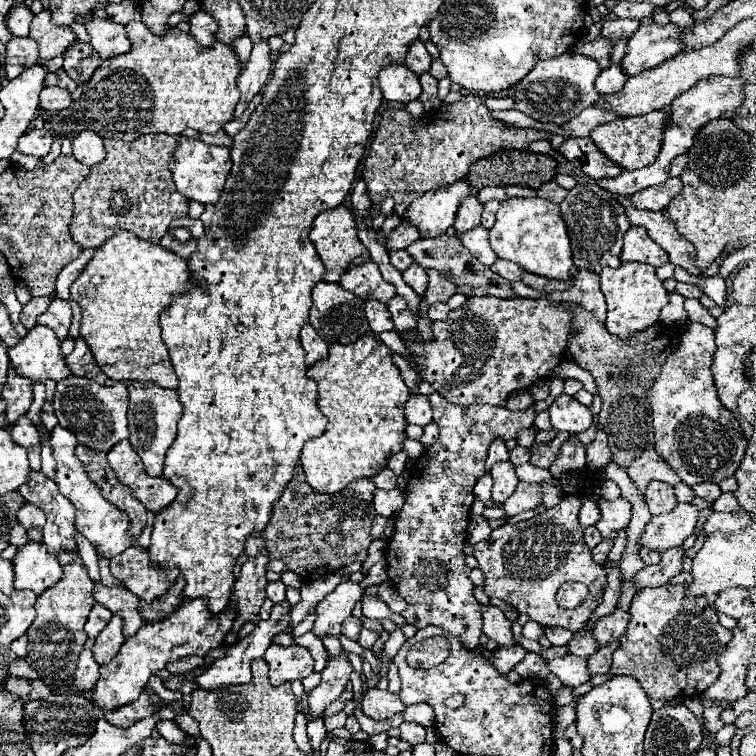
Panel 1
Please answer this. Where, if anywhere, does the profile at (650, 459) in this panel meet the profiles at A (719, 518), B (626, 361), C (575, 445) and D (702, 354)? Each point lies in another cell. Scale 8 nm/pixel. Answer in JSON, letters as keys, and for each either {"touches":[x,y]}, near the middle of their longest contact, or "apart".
{"A":"apart","B":{"touches":[638,457]},"C":"apart","D":{"touches":[667,463]}}

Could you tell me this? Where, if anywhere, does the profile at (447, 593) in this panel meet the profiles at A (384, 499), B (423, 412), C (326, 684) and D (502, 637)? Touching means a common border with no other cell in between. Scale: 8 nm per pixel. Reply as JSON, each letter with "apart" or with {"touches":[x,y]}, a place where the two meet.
{"A":{"touches":[402,504]},"B":{"touches":[431,408]},"C":"apart","D":{"touches":[481,619]}}

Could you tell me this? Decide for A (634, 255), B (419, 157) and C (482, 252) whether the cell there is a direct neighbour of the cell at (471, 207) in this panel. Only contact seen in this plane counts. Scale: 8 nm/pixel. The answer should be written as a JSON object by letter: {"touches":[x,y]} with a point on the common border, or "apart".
{"A":"apart","B":"apart","C":{"touches":[469,229]}}

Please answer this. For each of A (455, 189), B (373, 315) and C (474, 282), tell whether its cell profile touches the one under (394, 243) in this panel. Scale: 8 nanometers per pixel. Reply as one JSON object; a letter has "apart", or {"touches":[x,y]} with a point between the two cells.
{"A":{"touches":[413,227]},"B":"apart","C":{"touches":[412,242]}}

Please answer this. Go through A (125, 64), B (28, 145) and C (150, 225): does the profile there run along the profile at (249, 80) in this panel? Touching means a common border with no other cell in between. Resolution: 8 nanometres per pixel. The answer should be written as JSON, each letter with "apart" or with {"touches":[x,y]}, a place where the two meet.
{"A":{"touches":[239,91]},"B":"apart","C":"apart"}

